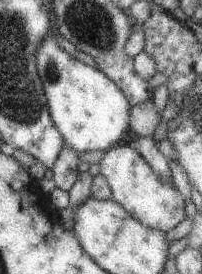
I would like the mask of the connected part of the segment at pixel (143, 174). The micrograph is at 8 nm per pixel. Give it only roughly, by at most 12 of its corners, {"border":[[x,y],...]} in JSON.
{"border":[[131,145],[100,160],[119,203],[145,227],[167,232],[185,199]]}

